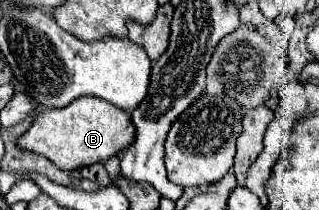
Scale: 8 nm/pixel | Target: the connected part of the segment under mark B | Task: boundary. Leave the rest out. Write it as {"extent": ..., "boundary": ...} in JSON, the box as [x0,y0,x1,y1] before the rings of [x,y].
{"extent":[19,97,135,171],"boundary":[[[81,97],[63,109],[41,109],[33,127],[19,137],[19,147],[47,157],[63,171],[73,171],[83,165],[105,163],[121,151],[129,149],[135,139],[131,117],[99,97]]]}

